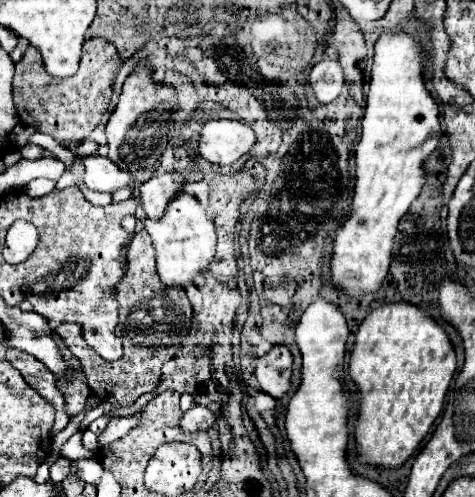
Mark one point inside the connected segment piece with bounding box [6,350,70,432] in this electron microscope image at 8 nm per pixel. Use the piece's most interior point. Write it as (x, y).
(34, 373)

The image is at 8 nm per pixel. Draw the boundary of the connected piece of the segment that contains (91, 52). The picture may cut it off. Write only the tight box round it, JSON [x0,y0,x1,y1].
[14,38,120,144]

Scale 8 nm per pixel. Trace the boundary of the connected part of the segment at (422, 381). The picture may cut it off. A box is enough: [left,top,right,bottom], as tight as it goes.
[348,300,456,468]

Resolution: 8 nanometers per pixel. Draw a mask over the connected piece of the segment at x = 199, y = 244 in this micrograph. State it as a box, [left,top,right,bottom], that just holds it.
[144,192,216,288]

